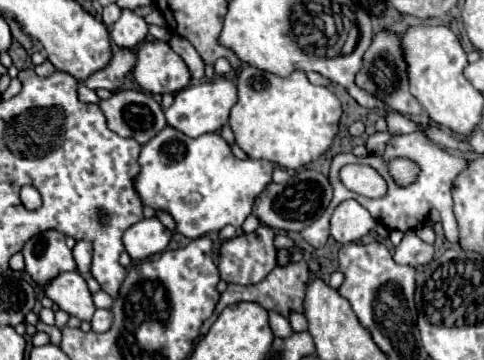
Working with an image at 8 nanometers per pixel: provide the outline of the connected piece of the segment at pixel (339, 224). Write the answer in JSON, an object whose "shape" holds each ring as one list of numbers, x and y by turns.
{"shape":[[344,200,332,214,330,234,340,245,359,241,376,226,370,212,356,200]]}

